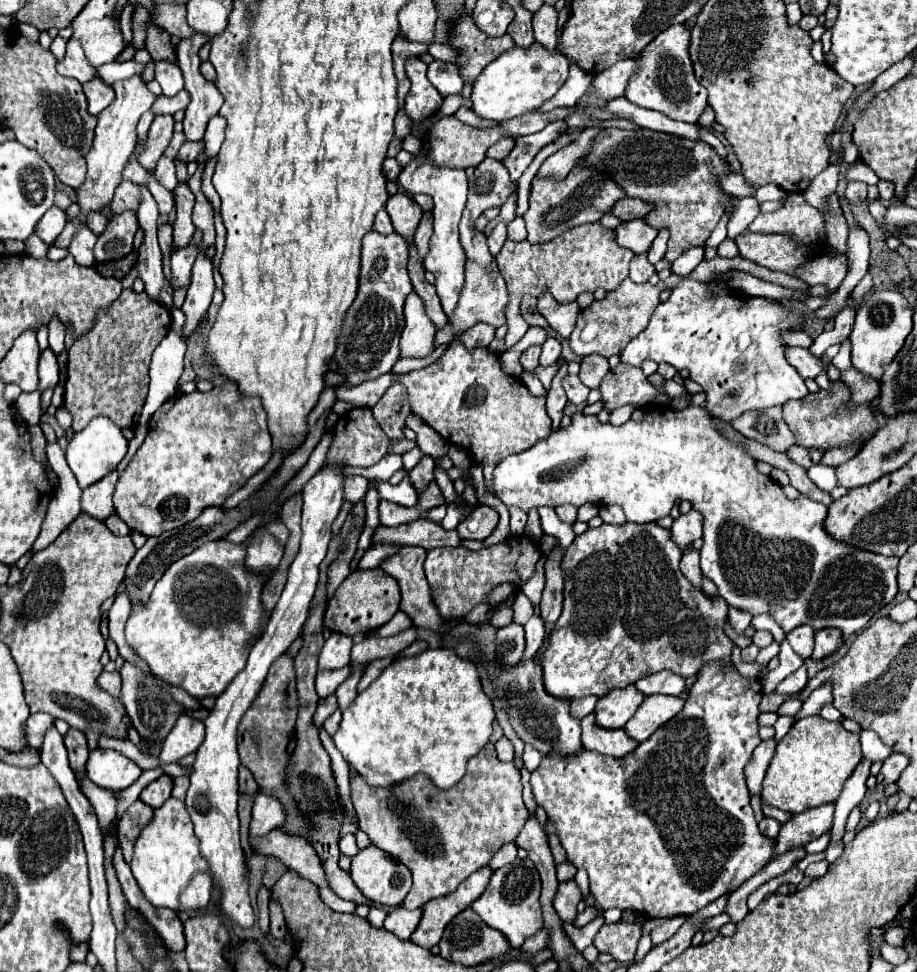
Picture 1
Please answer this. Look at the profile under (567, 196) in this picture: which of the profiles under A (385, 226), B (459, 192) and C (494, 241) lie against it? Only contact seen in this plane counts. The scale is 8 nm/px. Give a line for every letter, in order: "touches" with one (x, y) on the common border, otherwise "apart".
A: apart
B: apart
C: apart

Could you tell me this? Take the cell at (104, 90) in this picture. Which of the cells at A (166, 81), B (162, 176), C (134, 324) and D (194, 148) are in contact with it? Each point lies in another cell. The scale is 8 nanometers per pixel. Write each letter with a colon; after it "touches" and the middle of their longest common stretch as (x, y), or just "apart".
A: apart
B: apart
C: apart
D: apart

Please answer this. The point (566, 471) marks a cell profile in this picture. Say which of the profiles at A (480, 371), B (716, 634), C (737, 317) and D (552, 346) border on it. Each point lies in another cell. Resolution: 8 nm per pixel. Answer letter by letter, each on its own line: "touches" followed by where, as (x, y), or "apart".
A: touches (525, 449)
B: touches (640, 523)
C: touches (706, 409)
D: apart

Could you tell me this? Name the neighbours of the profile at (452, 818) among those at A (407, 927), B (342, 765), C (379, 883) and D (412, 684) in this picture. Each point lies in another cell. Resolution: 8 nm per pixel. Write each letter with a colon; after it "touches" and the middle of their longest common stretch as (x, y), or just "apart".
A: touches (408, 908)
B: touches (352, 802)
C: touches (402, 863)
D: touches (425, 774)

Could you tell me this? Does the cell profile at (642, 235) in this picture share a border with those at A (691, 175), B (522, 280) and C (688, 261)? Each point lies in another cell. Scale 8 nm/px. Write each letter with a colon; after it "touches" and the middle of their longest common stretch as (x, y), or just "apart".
A: touches (649, 225)
B: touches (621, 246)
C: apart

